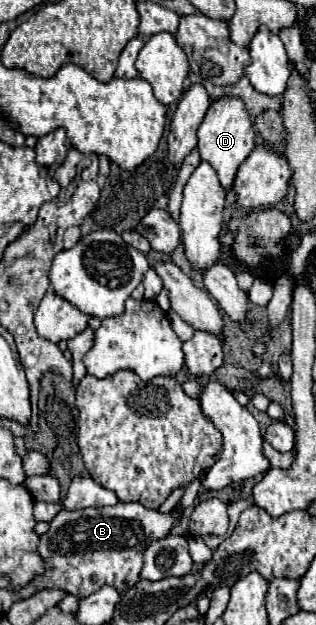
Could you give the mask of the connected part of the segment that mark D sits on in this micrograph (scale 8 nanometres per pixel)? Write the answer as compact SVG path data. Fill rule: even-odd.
M221 96L221 98L213 100L201 126L199 126L197 136L199 136L197 148L201 152L201 158L207 160L215 168L215 172L221 180L221 186L225 190L229 190L233 180L235 180L239 164L255 148L255 132L251 128L251 118L249 118L249 112L245 108L245 102L241 98L235 98L235 96Z

